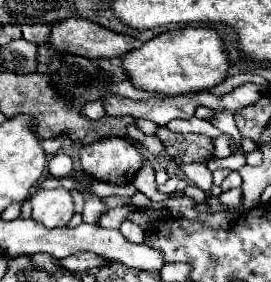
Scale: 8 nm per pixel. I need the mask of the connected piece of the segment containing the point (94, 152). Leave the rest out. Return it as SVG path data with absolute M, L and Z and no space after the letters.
M120 136L102 138L80 148L84 174L108 184L130 184L142 166L138 148Z

